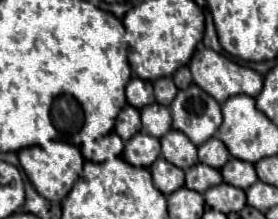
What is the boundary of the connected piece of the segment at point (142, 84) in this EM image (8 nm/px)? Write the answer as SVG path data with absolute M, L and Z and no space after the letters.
M132 78L126 86L126 98L128 104L134 106L136 110L142 110L144 106L154 102L154 92L152 92L152 84L148 80L140 80L140 78Z

